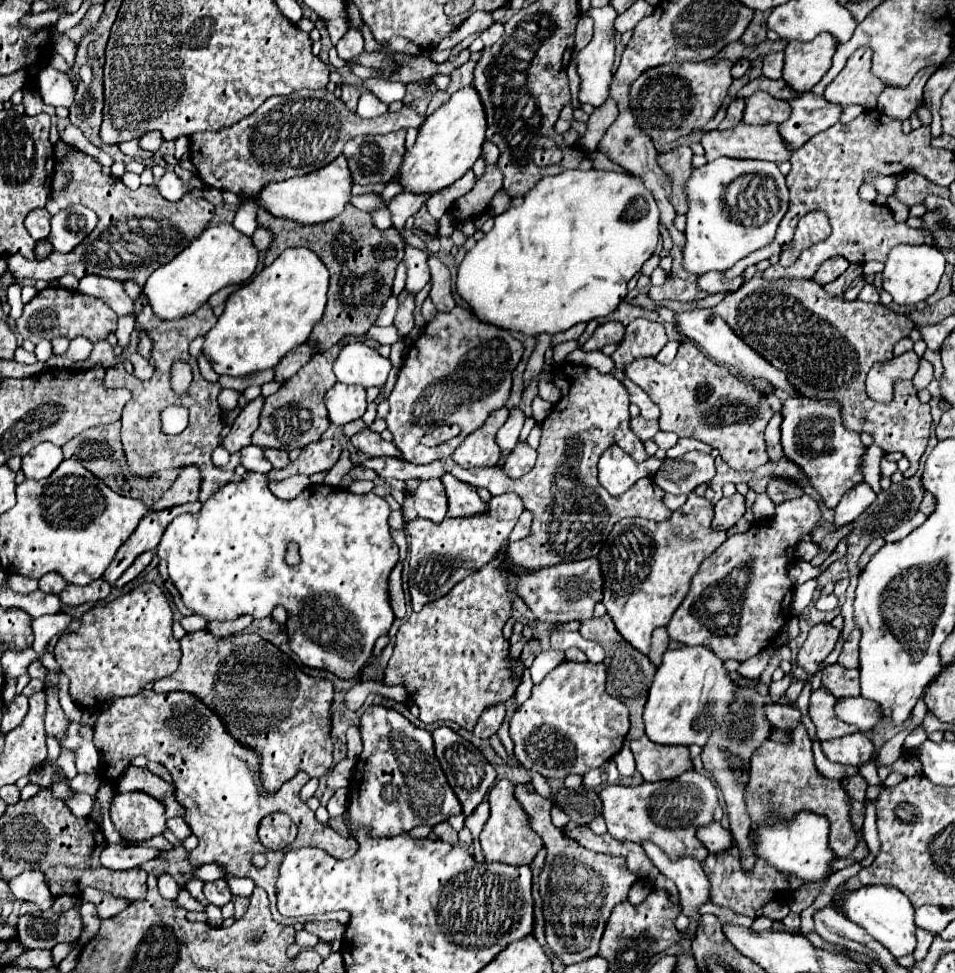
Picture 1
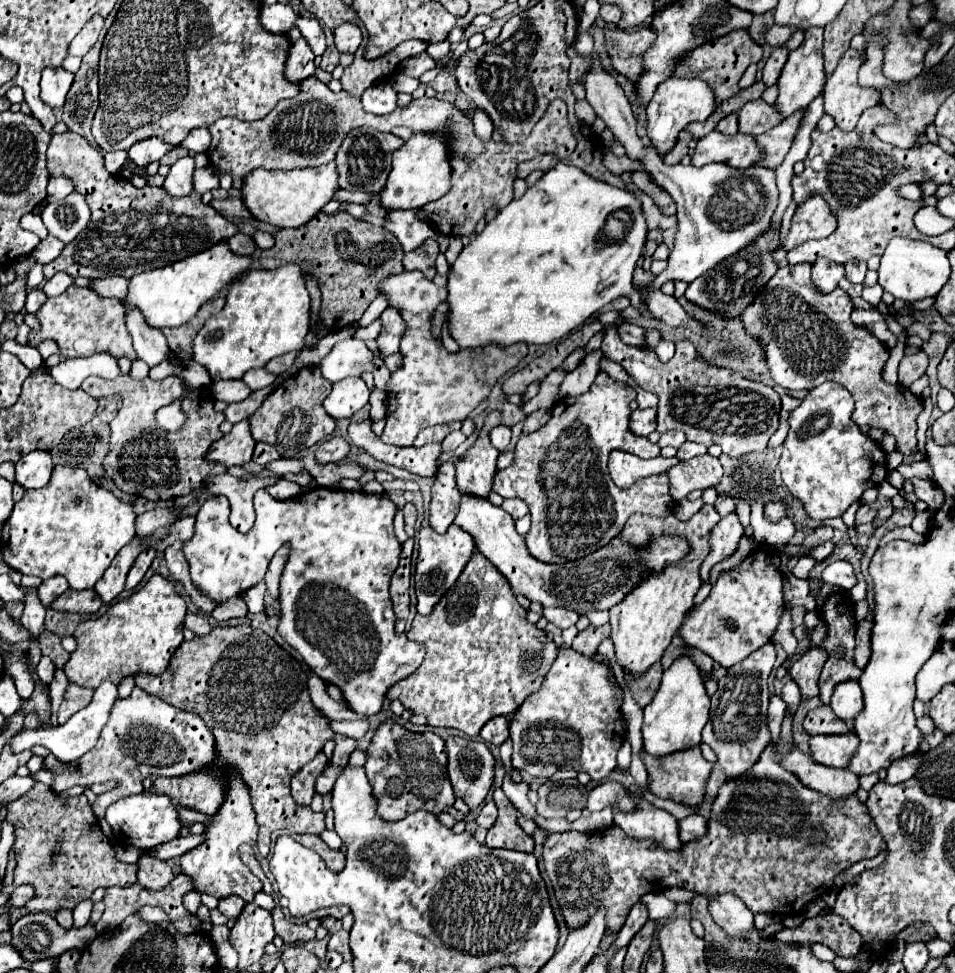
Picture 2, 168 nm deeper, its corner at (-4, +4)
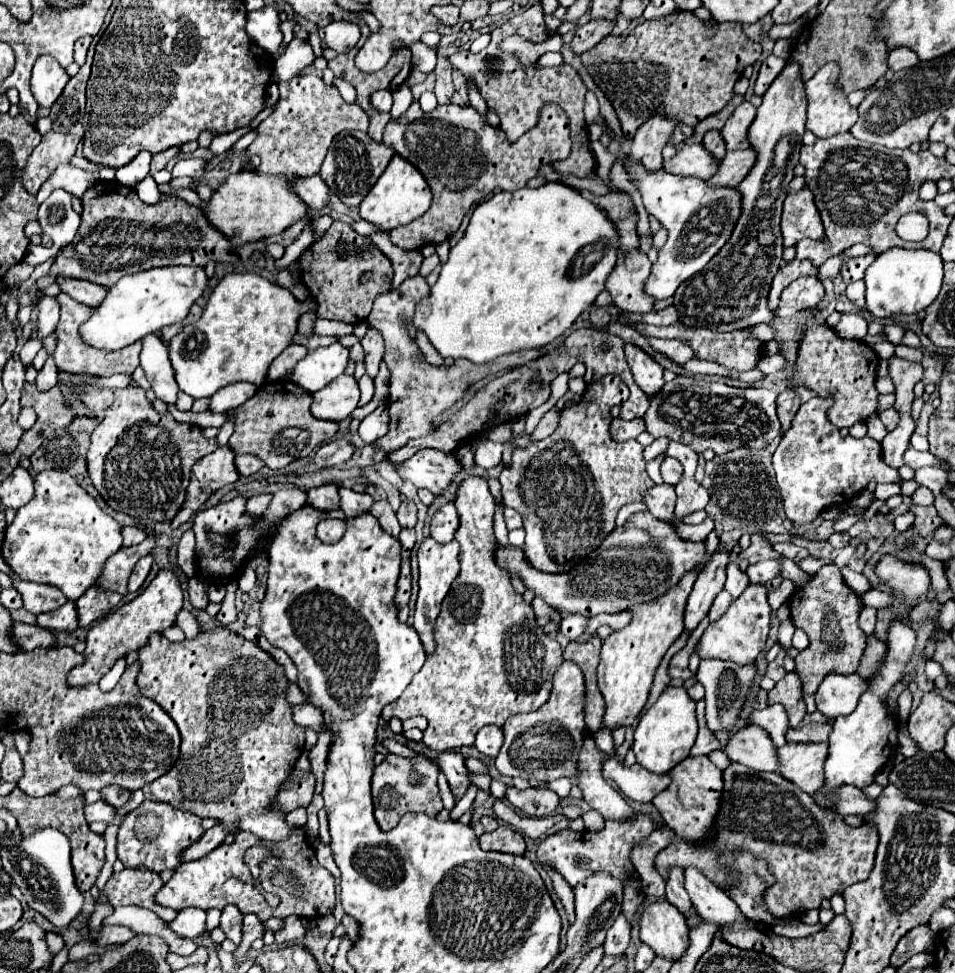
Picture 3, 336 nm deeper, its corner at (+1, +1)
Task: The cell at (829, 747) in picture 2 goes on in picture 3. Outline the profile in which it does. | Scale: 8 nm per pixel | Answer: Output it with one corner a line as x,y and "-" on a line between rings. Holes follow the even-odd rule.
788,743
778,749
780,775
796,783
802,791
814,793
824,785
824,759
828,755
828,743

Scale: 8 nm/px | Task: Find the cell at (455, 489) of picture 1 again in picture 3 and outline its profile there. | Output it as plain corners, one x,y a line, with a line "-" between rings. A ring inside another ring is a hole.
636,513
604,539
604,553
582,561
568,573
534,571
534,567
526,563
522,549
512,545
498,545
494,557
510,577
516,575
522,579
524,585
550,607
556,607
562,613
594,617
598,613
620,613
630,605
650,601
666,593
668,587
676,585
686,571
702,563
704,543
684,541
676,535
672,523
654,519
650,513

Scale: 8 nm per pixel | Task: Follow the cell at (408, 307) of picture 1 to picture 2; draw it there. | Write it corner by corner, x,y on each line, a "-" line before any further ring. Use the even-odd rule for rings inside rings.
387,308
381,314
381,332
377,336
381,358
399,352
397,344
401,342
403,330
405,330
405,322
401,320
401,316
397,316
397,312
393,312
393,308

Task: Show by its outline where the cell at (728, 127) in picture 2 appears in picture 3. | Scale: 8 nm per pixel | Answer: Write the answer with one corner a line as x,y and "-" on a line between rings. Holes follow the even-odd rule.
708,131
704,135
704,147
716,157
716,159
722,159
726,155
726,147
724,147
724,139
720,135
720,131

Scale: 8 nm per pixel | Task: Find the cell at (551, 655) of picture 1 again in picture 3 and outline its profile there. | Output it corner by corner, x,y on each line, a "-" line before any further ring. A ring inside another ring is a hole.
564,615
564,619
562,619
562,623
560,623
560,633
566,637
566,639
576,639
576,637
580,637
582,633
584,633
584,629
586,629
586,617
582,617
582,615

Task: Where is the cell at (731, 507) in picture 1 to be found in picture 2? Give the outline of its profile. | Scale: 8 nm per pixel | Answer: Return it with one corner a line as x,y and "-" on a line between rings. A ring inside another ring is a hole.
737,514
725,516
725,518
717,524
717,528
713,528
713,540
711,540
713,548
711,548
709,556
705,558
705,562
701,564
701,580
703,580
703,582
709,580
711,568
713,568
717,562
729,558
729,556
737,550
737,544
739,544
739,540
741,540
741,536
743,536
743,526
739,524

